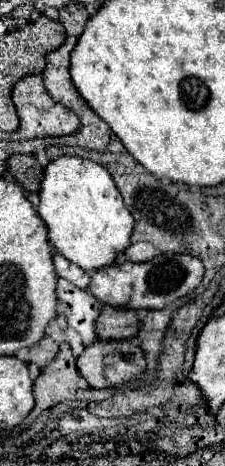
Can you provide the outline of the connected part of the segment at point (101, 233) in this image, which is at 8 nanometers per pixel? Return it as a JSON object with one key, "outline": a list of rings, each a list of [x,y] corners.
{"outline":[[[78,156],[54,158],[44,168],[38,196],[40,196],[38,216],[44,220],[44,224],[48,228],[48,242],[52,244],[52,248],[56,248],[58,254],[62,254],[72,264],[78,264],[82,270],[94,272],[102,266],[114,264],[114,256],[130,244],[130,234],[132,234],[132,226],[134,226],[132,214],[126,210],[110,172],[106,172],[106,168],[102,168],[100,164],[82,160]]]}

